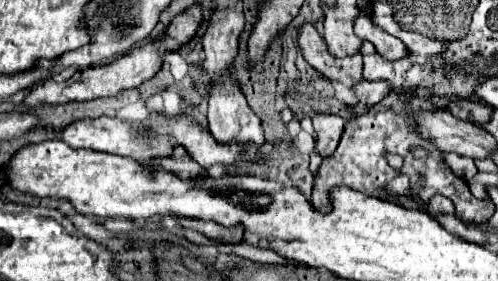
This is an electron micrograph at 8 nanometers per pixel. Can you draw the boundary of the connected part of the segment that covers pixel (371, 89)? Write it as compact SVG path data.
M384 80L382 82L362 82L358 84L358 88L354 88L354 92L362 102L368 102L370 106L374 106L376 102L380 102L392 92L392 86Z

